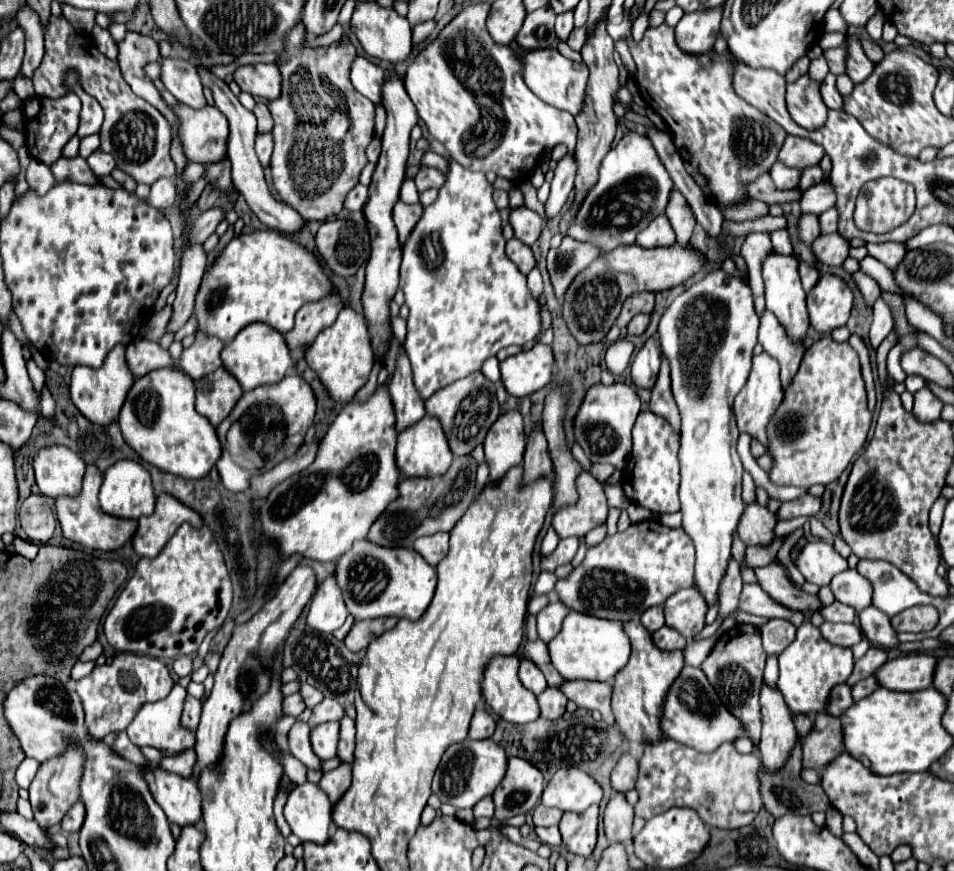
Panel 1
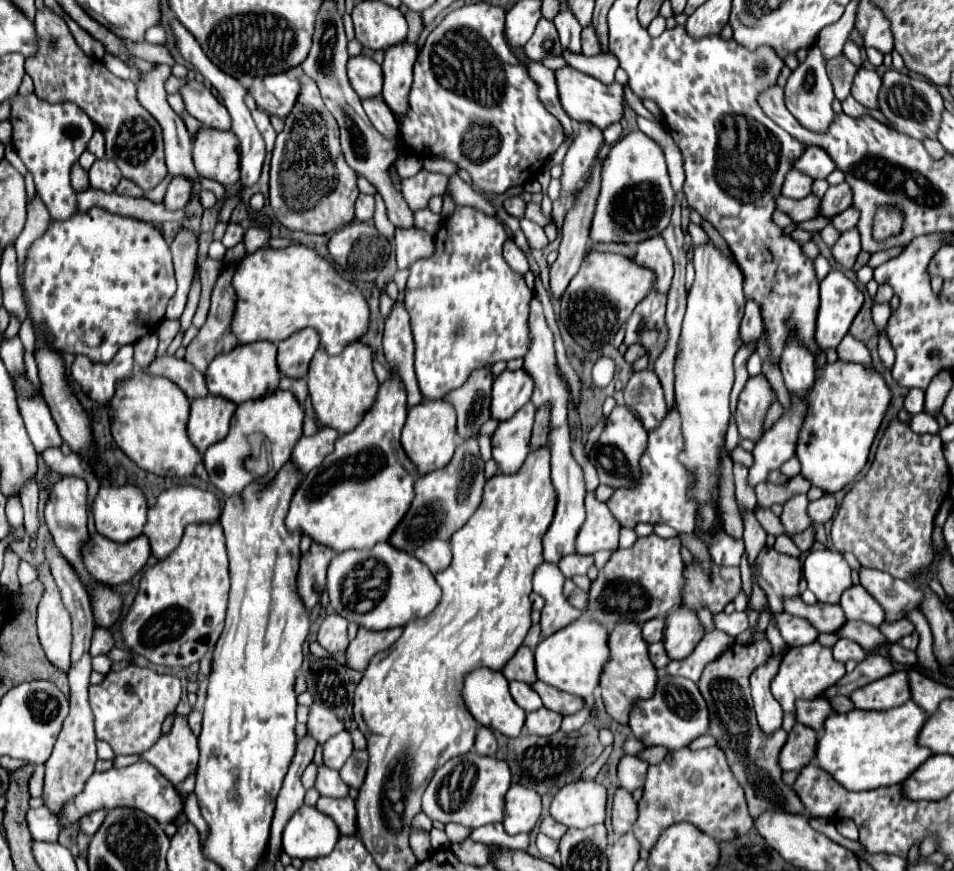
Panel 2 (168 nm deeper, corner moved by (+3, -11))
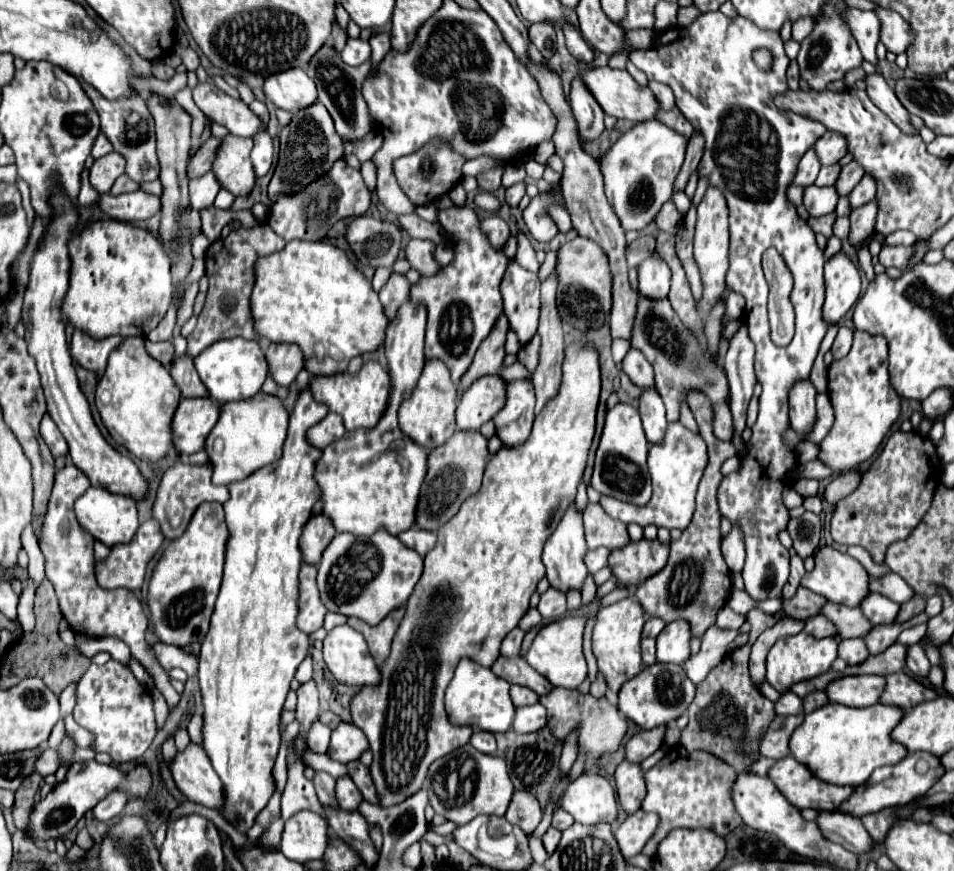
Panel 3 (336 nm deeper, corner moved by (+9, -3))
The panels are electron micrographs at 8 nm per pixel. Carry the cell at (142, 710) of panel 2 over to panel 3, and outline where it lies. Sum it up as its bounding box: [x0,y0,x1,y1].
[73,659,157,765]

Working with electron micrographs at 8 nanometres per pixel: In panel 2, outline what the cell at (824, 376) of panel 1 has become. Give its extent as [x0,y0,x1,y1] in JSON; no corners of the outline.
[795,359,891,493]

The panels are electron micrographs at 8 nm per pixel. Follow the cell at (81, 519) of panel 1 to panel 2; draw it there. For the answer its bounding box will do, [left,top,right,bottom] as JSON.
[81,533,151,585]

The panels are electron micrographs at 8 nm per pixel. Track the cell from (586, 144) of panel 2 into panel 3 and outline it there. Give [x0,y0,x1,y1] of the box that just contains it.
[571,77,605,141]

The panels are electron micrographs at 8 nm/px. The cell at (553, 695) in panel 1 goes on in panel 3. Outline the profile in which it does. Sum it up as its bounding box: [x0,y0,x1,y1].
[513,703,545,733]

